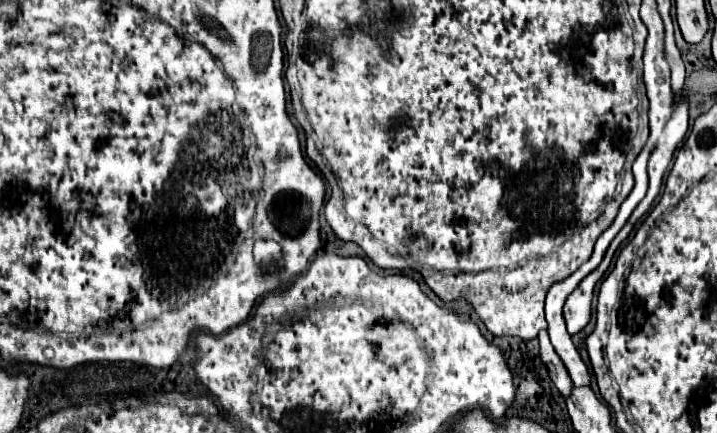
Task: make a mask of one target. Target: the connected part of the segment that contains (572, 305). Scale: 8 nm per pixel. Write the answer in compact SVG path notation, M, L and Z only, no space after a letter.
M637 205L637 209L633 211L633 215L631 215L629 221L625 223L625 227L623 227L623 229L619 231L619 235L611 241L611 245L609 245L609 249L607 249L603 261L599 263L599 267L597 267L593 273L589 273L589 275L579 283L579 287L571 293L571 297L567 299L567 303L565 303L565 321L567 321L567 331L569 331L571 335L579 333L579 331L589 323L595 285L597 285L597 281L603 277L603 273L607 271L607 267L611 265L611 259L613 259L617 247L621 245L621 241L631 233L633 223L637 223L637 221L645 215L643 209L645 209L645 205L643 205L643 207Z

